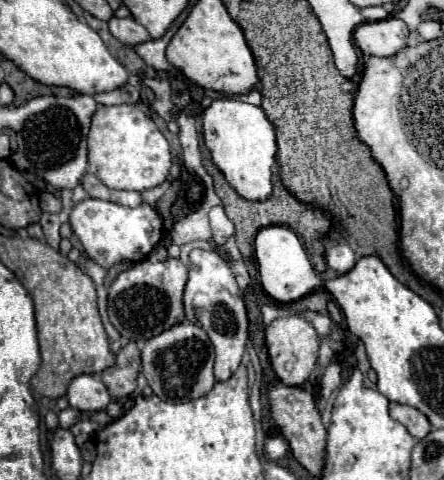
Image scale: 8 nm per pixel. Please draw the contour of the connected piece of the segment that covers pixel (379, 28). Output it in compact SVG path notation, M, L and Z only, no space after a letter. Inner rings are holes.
M391 16L381 22L365 22L355 30L355 42L365 56L395 56L407 46L409 28Z

